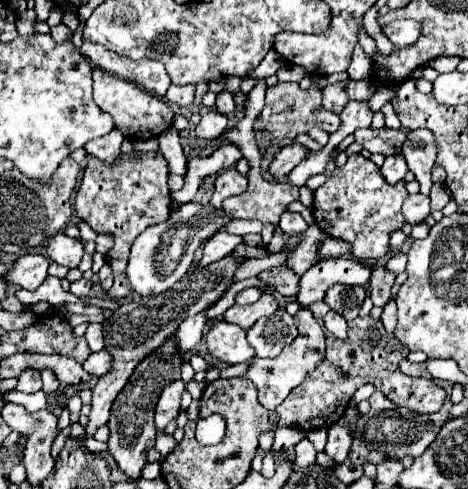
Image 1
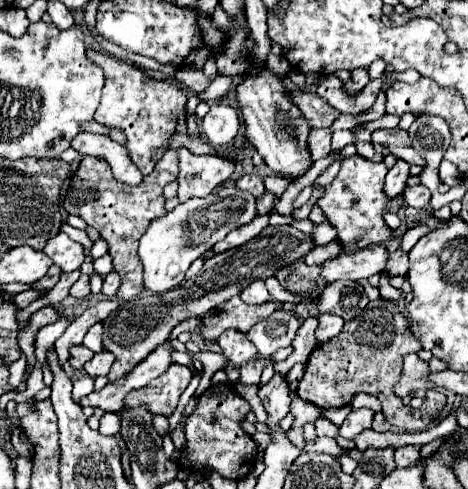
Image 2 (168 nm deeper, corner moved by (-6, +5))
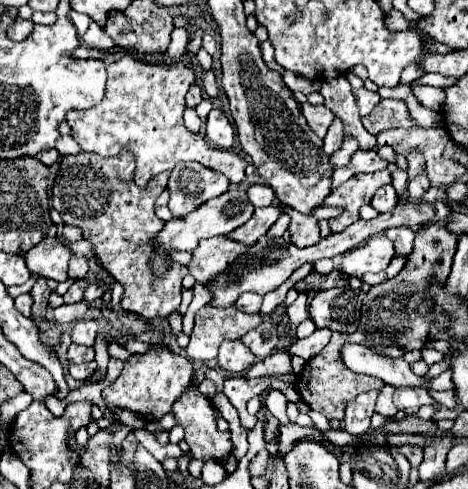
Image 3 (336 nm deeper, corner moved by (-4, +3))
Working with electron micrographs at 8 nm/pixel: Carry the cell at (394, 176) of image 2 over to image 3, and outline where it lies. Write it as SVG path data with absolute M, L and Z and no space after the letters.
M383 186L371 200L371 206L381 214L381 212L389 212L393 206L397 206L397 196L395 196L395 188L393 186Z

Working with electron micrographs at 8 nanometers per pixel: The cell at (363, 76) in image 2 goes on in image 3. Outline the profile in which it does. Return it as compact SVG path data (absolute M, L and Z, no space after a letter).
M339 76L333 80L321 82L319 92L325 96L325 106L343 120L345 134L353 136L359 142L359 150L373 150L375 138L365 138L367 130L361 124L361 116L357 112L351 84L343 76Z

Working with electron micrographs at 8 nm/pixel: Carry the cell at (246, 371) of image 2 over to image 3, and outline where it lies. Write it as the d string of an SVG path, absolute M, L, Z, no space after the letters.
M315 330L311 336L307 336L303 340L297 340L291 346L291 354L297 354L305 362L309 362L309 358L317 356L329 344L329 338L331 338L331 332L329 330Z

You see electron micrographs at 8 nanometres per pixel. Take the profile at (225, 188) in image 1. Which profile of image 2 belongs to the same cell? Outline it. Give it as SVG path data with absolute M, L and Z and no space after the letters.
M245 174L245 176L241 176L237 182L235 182L235 186L237 188L241 188L241 190L247 190L247 192L251 192L253 196L263 196L263 192L265 192L265 186L263 186L263 180L259 178L259 176L249 176L249 174Z

